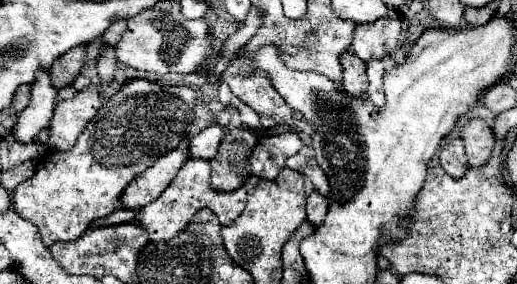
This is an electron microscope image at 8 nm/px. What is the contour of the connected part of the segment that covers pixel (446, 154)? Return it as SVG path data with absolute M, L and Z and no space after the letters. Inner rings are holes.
M459 137L449 139L449 145L443 145L439 149L439 163L441 167L453 175L453 177L463 177L467 169L467 157L465 157L465 147Z

